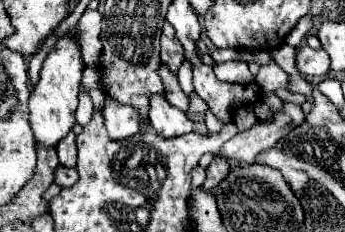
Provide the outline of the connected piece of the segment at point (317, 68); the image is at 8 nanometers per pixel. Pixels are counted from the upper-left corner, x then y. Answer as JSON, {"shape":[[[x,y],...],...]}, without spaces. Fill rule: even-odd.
{"shape":[[[301,47],[295,53],[295,61],[297,61],[297,71],[301,75],[307,77],[321,77],[329,73],[329,59],[325,55],[323,49],[311,49],[311,47]]]}

